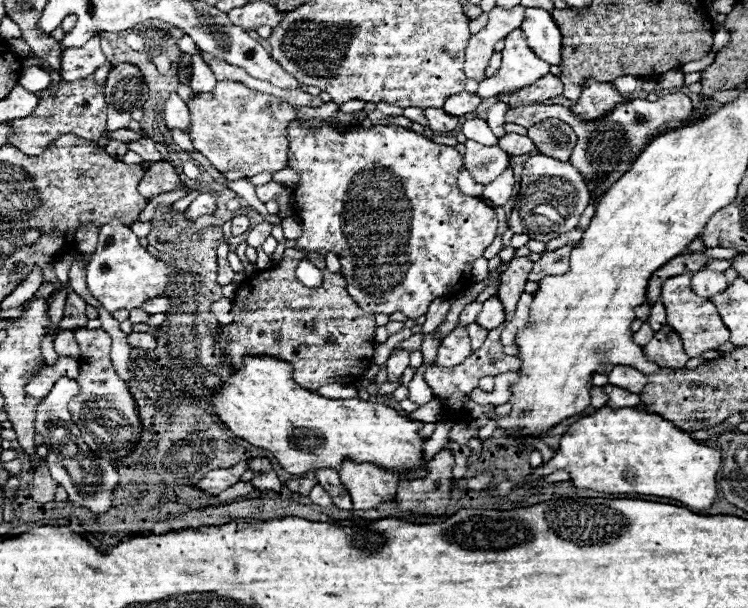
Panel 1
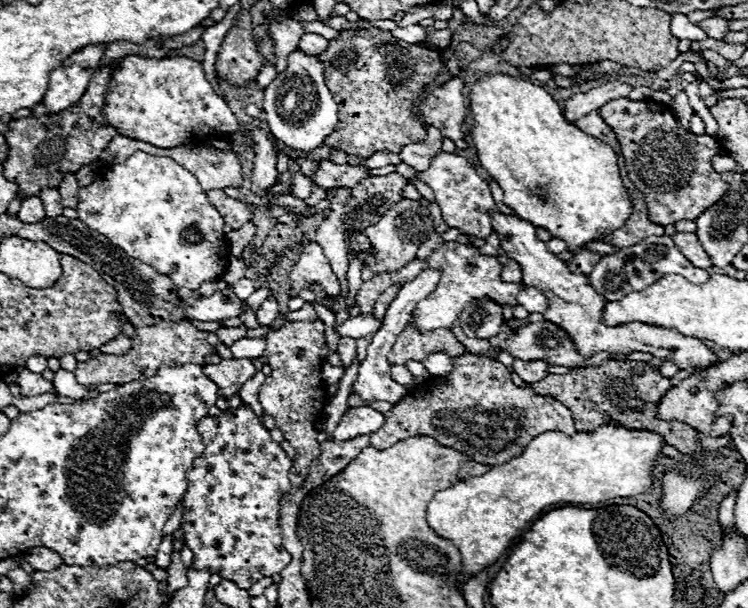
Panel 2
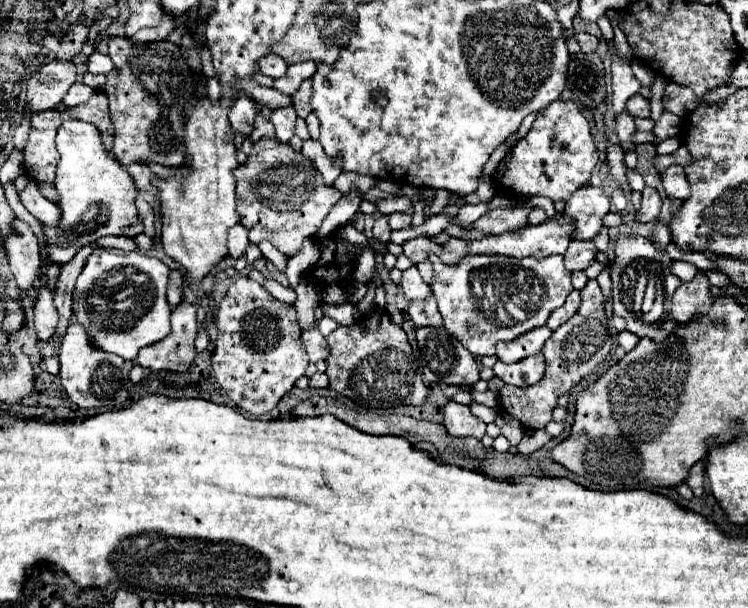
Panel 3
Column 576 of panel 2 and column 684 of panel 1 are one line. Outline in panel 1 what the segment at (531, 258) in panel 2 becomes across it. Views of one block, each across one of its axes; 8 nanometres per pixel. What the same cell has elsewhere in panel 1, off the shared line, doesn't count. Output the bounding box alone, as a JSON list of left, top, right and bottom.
[662,272,730,356]

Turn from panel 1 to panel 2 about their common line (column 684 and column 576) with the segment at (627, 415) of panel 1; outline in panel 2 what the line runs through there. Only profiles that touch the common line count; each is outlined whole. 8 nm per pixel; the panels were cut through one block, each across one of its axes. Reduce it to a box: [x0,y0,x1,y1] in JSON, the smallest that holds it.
[428,426,664,584]

